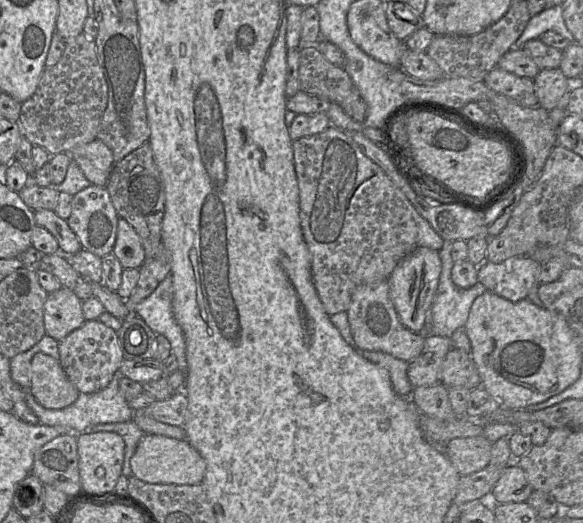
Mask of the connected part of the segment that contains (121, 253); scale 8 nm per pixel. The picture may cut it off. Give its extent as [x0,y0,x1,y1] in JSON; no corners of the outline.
[112,217,145,269]

